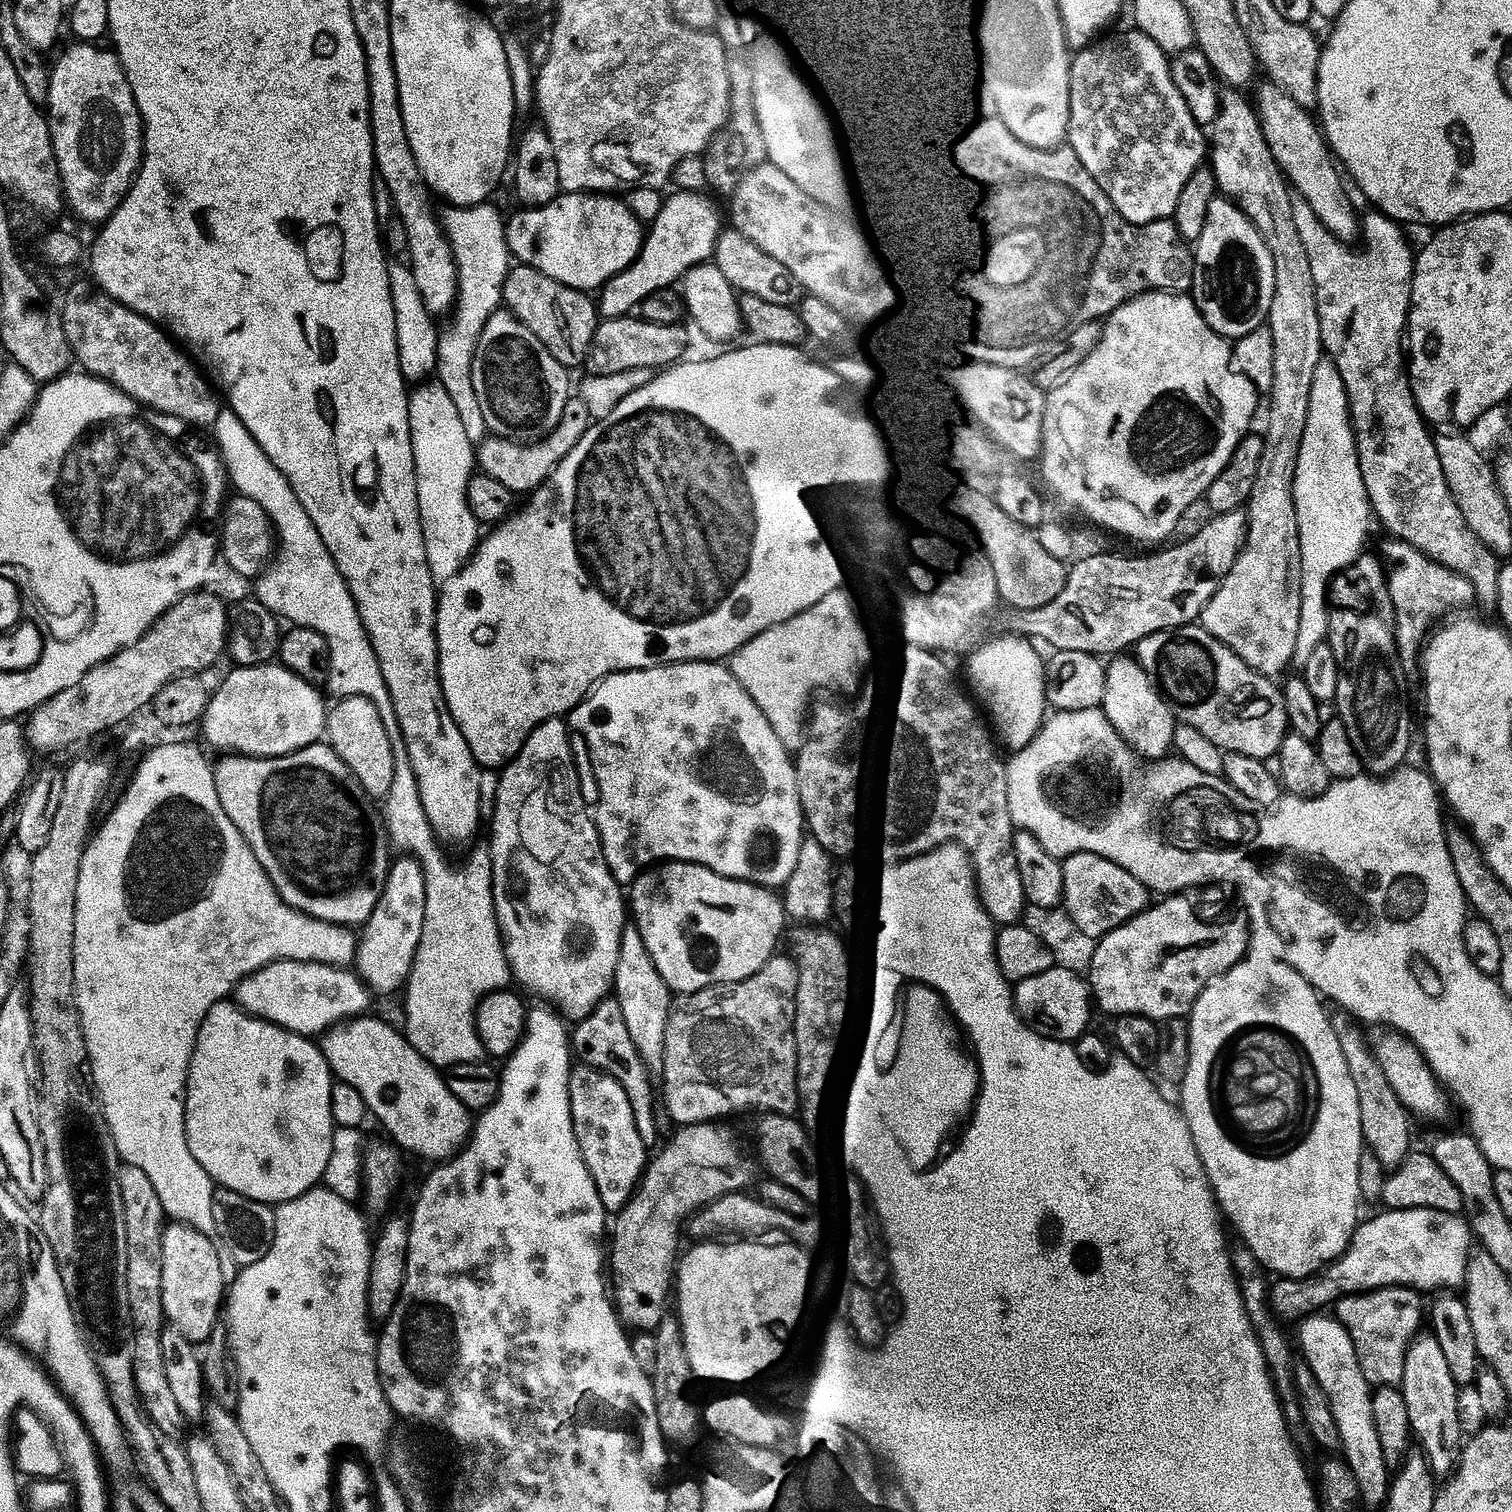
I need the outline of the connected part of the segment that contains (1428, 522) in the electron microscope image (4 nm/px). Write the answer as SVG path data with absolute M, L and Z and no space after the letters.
M1372 210L1369 211L1369 216L1368 217L1363 217L1362 220L1362 241L1364 240L1364 244L1368 248L1364 248L1359 252L1358 249L1352 248L1356 246L1349 246L1345 241L1338 240L1336 237L1332 234L1324 234L1324 237L1321 238L1320 241L1317 242L1316 248L1315 244L1314 247L1311 249L1312 253L1312 265L1314 266L1314 280L1316 282L1316 285L1318 286L1318 300L1319 300L1319 306L1320 306L1320 317L1323 320L1323 326L1324 326L1324 342L1325 345L1330 349L1331 355L1332 352L1334 355L1336 355L1336 358L1338 360L1338 371L1343 374L1344 376L1344 384L1347 385L1348 387L1348 393L1350 395L1350 399L1352 402L1352 415L1354 419L1354 427L1357 433L1358 437L1358 443L1360 445L1360 451L1361 451L1361 459L1360 459L1360 465L1363 466L1363 472L1364 472L1364 481L1369 487L1369 496L1372 499L1372 507L1374 509L1375 515L1378 517L1379 523L1380 520L1382 523L1385 524L1386 527L1389 528L1391 535L1395 537L1397 540L1405 540L1406 543L1408 543L1410 546L1414 546L1419 550L1419 552L1425 552L1425 554L1430 557L1432 560L1437 560L1439 564L1442 564L1446 566L1447 568L1454 569L1456 572L1461 572L1463 573L1464 576L1470 578L1470 582L1474 586L1474 590L1476 591L1476 598L1477 601L1482 605L1488 604L1488 606L1495 605L1496 599L1498 598L1498 574L1500 573L1500 569L1502 567L1501 561L1493 554L1488 547L1478 539L1476 536L1474 530L1470 528L1468 523L1466 522L1466 518L1462 516L1462 510L1458 508L1458 502L1456 501L1456 498L1454 494L1452 493L1452 490L1450 488L1450 482L1446 478L1446 470L1443 469L1442 466L1442 458L1439 457L1438 450L1436 449L1436 442L1434 439L1434 432L1433 429L1430 427L1429 421L1424 419L1423 414L1420 412L1420 407L1416 404L1416 396L1415 394L1412 393L1412 381L1410 379L1410 368L1409 365L1406 363L1406 333L1408 330L1408 314L1412 310L1412 275L1416 273L1416 256L1414 255L1414 248L1412 252L1412 248L1410 245L1408 245L1408 236L1403 227L1397 221L1391 220L1389 216L1384 215L1383 212L1379 210Z

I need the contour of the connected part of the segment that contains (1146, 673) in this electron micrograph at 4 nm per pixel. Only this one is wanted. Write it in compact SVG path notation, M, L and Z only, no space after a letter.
M1118 658L1109 663L1109 716L1115 728L1119 730L1129 747L1136 753L1150 758L1152 762L1164 757L1170 750L1173 751L1175 735L1177 734L1180 720L1165 696L1155 673L1144 668L1134 660Z

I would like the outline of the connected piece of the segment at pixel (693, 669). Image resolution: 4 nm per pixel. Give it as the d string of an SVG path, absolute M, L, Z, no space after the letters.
M723 663L658 664L655 668L628 672L628 680L620 680L620 672L615 672L596 683L595 688L572 709L570 728L575 735L577 732L584 739L584 748L588 751L588 764L592 767L593 778L596 779L594 819L600 835L600 849L604 852L604 860L617 884L631 885L642 870L657 862L697 864L719 876L731 880L745 880L751 884L763 885L767 881L775 862L778 837L776 827L780 824L782 802L777 777L774 775L774 761L772 762L772 756L768 753L772 748L774 729L762 714L762 710L749 698L748 692L733 678L731 671Z

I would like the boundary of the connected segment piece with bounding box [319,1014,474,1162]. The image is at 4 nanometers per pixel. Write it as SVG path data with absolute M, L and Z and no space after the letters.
M372 1014L356 1017L354 1020L344 1020L323 1033L319 1041L320 1051L324 1053L333 1077L346 1086L354 1086L358 1094L362 1094L362 1102L366 1102L369 1113L389 1132L391 1143L405 1153L413 1152L424 1160L444 1162L456 1155L464 1146L473 1127L473 1117L470 1110L454 1094L450 1094L447 1081L441 1069L432 1064L408 1040L403 1031L377 1018Z

